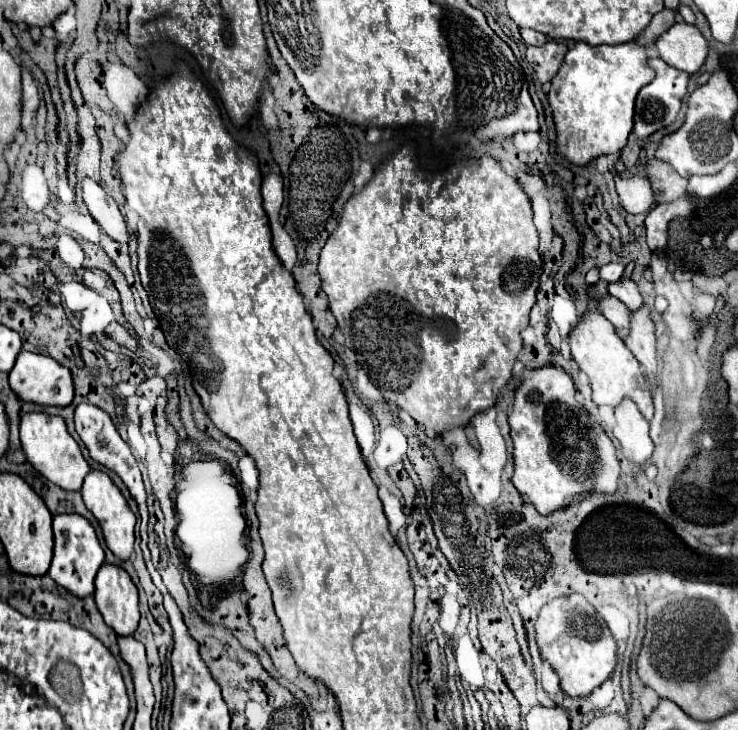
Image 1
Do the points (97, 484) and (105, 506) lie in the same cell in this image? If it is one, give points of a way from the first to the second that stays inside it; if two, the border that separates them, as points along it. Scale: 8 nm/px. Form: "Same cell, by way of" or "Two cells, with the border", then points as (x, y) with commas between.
Same cell, by way of (100, 496)

